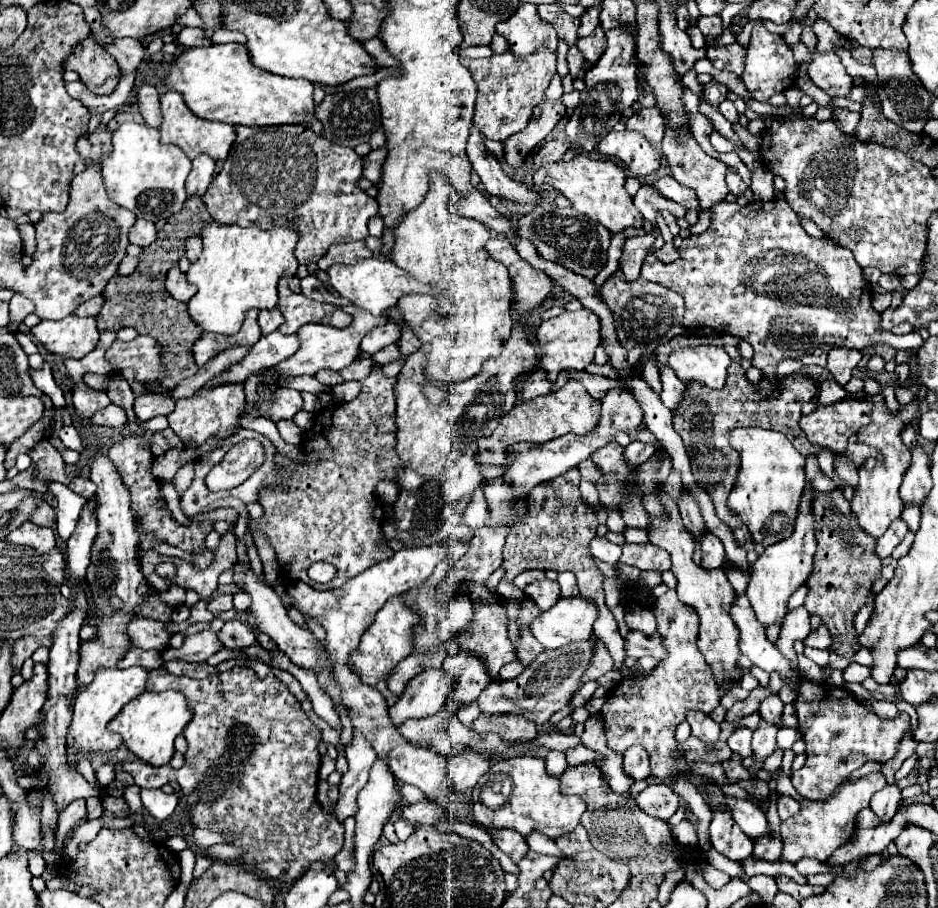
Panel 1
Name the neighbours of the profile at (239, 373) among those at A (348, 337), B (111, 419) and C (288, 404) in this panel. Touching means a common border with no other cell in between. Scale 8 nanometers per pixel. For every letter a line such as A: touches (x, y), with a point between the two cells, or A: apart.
A: touches (287, 358)
B: apart
C: apart

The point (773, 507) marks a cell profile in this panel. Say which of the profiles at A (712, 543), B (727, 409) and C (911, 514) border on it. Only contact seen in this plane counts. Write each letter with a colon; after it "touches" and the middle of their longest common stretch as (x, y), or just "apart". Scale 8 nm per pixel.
A: apart
B: touches (739, 464)
C: apart

